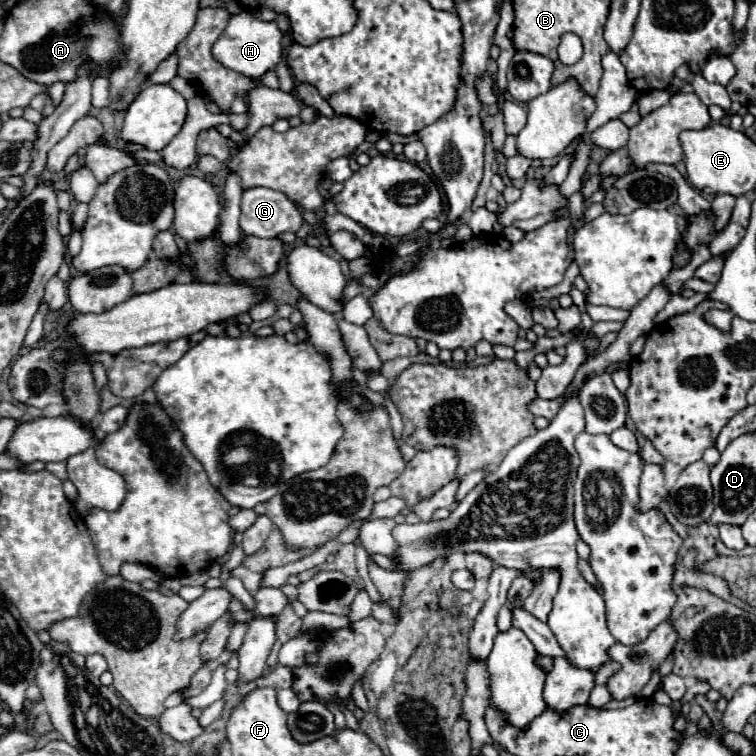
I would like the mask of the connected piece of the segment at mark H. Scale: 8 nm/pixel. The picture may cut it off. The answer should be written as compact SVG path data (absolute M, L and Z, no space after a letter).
M241 12L231 16L225 32L213 44L211 54L223 66L257 80L281 60L281 32L275 22L263 22L249 12Z

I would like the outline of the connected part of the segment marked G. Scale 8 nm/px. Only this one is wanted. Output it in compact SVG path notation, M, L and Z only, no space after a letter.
M263 186L243 190L239 226L245 234L275 238L279 232L297 232L303 222L299 210L283 192Z

